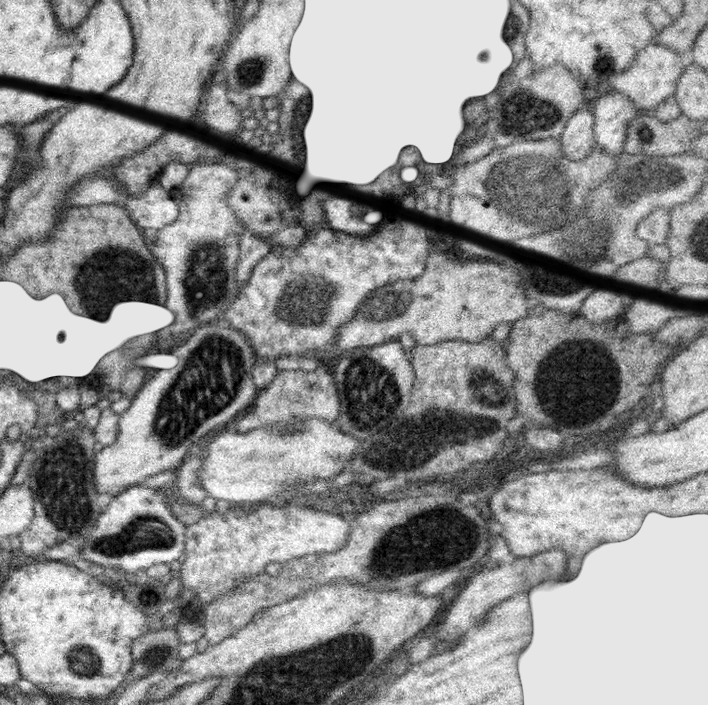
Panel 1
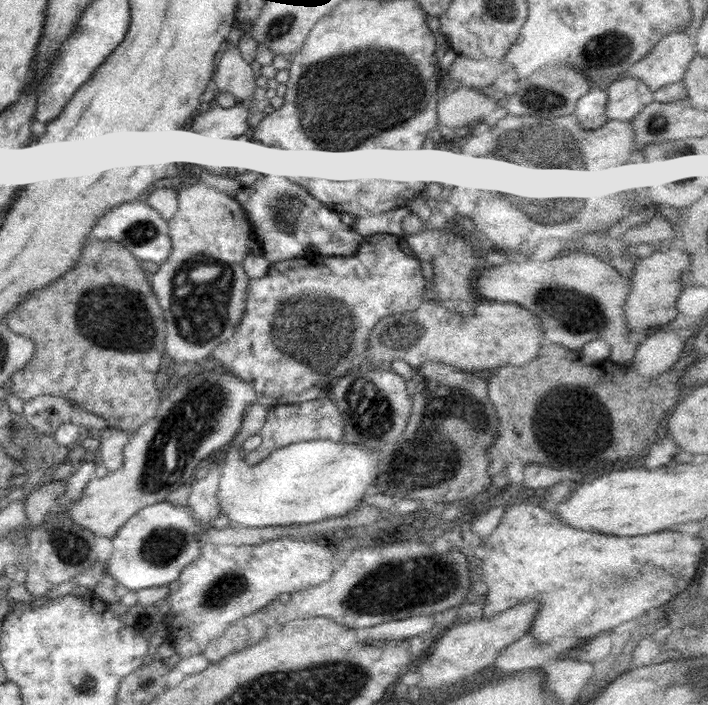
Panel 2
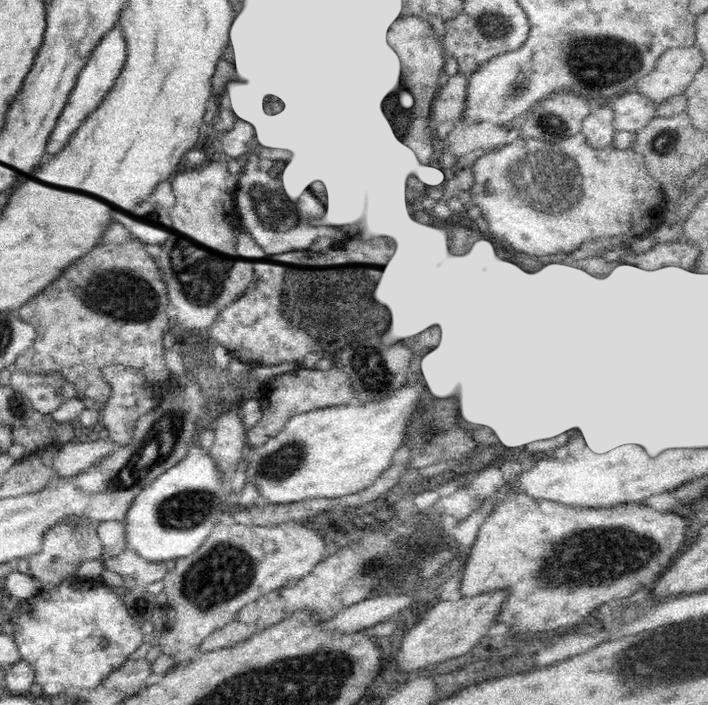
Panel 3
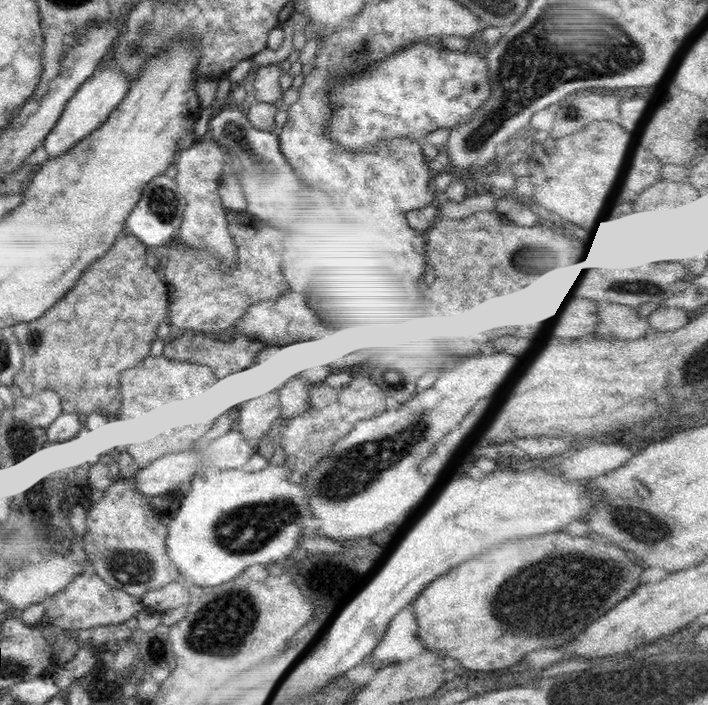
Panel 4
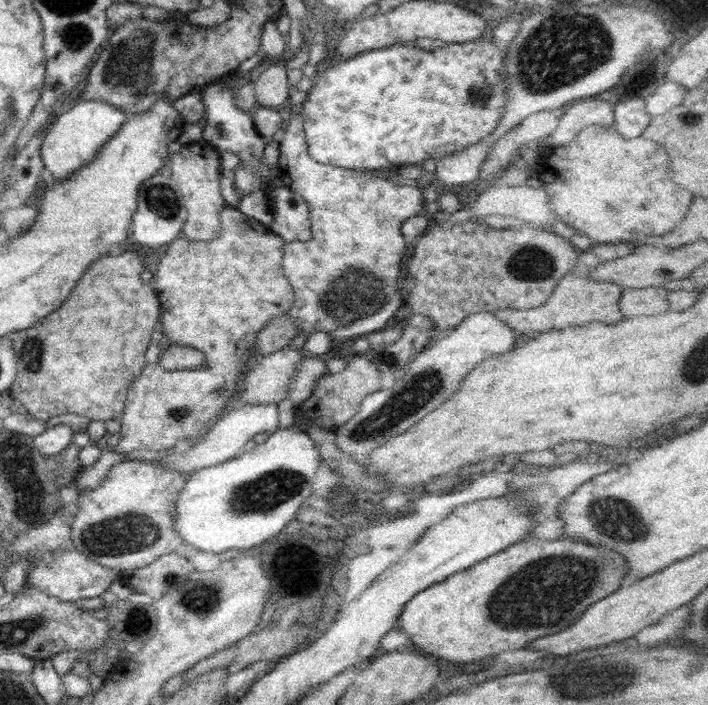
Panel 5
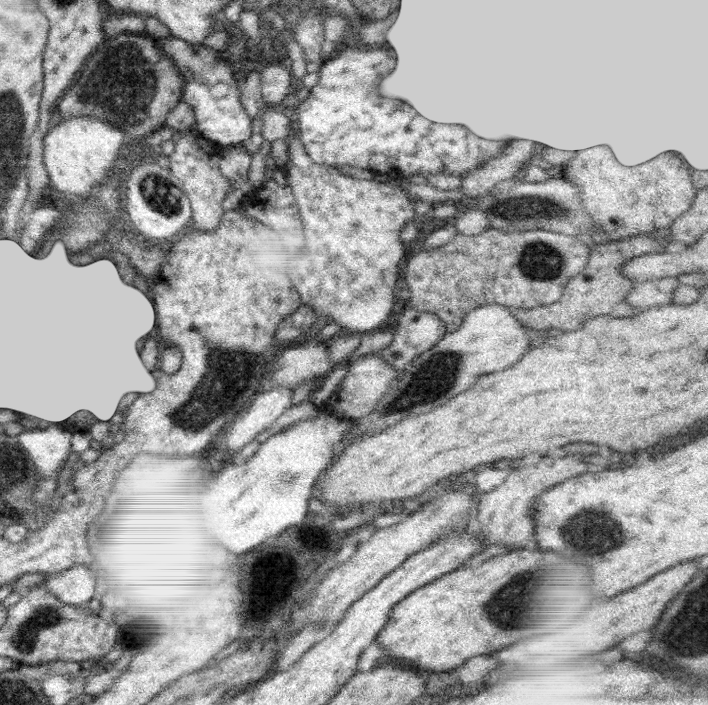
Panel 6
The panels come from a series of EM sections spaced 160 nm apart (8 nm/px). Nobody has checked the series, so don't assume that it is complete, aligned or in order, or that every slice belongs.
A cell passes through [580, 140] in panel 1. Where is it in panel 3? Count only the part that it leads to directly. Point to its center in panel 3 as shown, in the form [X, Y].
[598, 129]

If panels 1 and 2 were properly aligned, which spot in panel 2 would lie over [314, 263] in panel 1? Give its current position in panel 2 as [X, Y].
[311, 295]

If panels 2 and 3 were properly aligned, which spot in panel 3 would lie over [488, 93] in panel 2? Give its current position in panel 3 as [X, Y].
[485, 115]

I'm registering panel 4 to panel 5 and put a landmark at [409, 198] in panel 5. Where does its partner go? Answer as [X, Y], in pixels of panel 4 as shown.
[416, 193]

